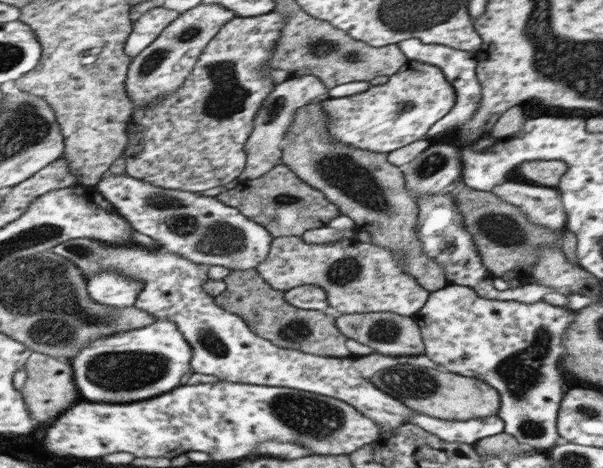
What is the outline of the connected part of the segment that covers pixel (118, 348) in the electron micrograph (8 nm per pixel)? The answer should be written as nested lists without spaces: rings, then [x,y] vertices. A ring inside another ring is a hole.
[[[156,319],[154,324],[134,331],[122,331],[90,341],[74,355],[72,370],[75,384],[90,402],[136,402],[160,396],[176,388],[184,374],[190,372],[190,358],[194,356],[191,344],[183,332],[170,320]]]

